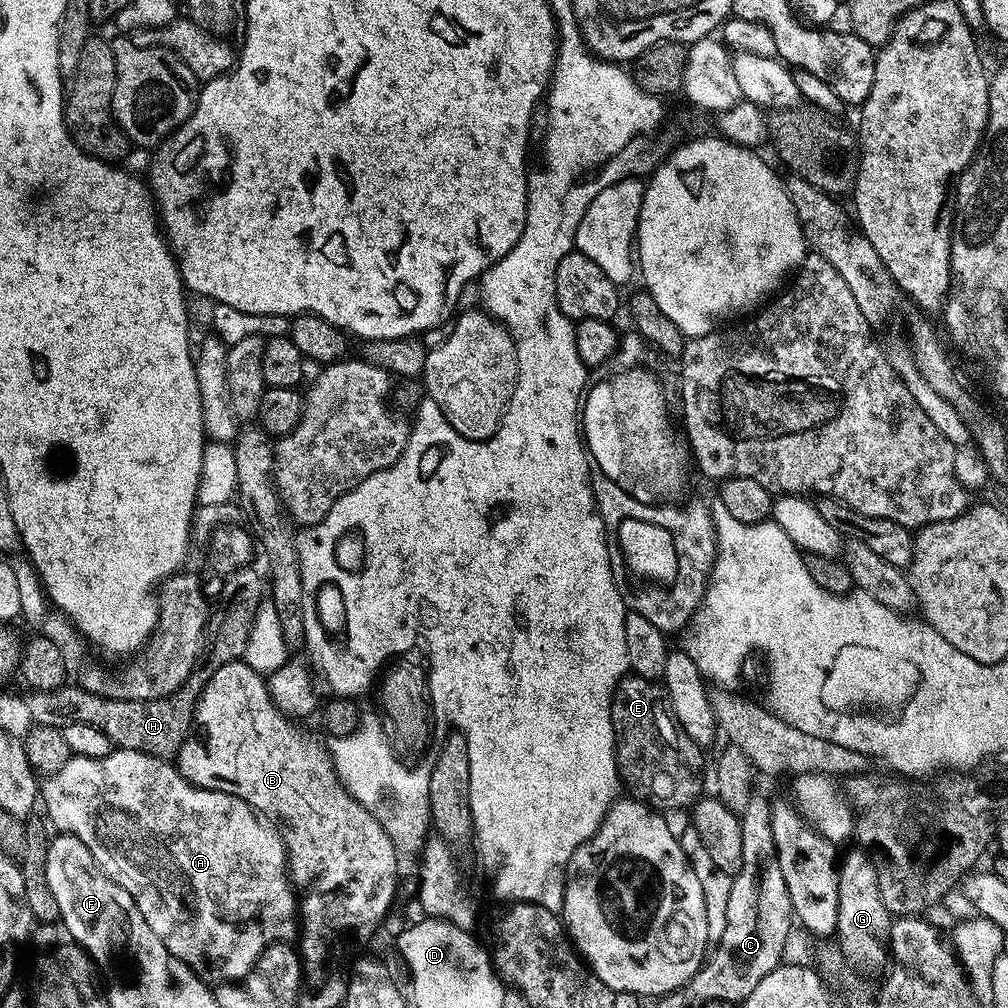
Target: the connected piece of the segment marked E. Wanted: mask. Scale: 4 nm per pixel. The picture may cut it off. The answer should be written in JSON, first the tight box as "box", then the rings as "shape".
{"box":[612,674,701,810],"shape":[[[629,674],[616,685],[616,693],[612,696],[612,725],[614,726],[614,734],[616,735],[616,770],[620,773],[620,779],[625,789],[629,788],[631,795],[637,800],[644,801],[645,804],[657,809],[665,810],[664,808],[684,808],[695,805],[696,801],[701,799],[700,780],[694,773],[688,769],[688,764],[684,761],[684,756],[680,753],[680,740],[682,741],[682,733],[677,725],[675,716],[670,711],[668,703],[668,690],[663,683],[657,682],[655,679]]]}

